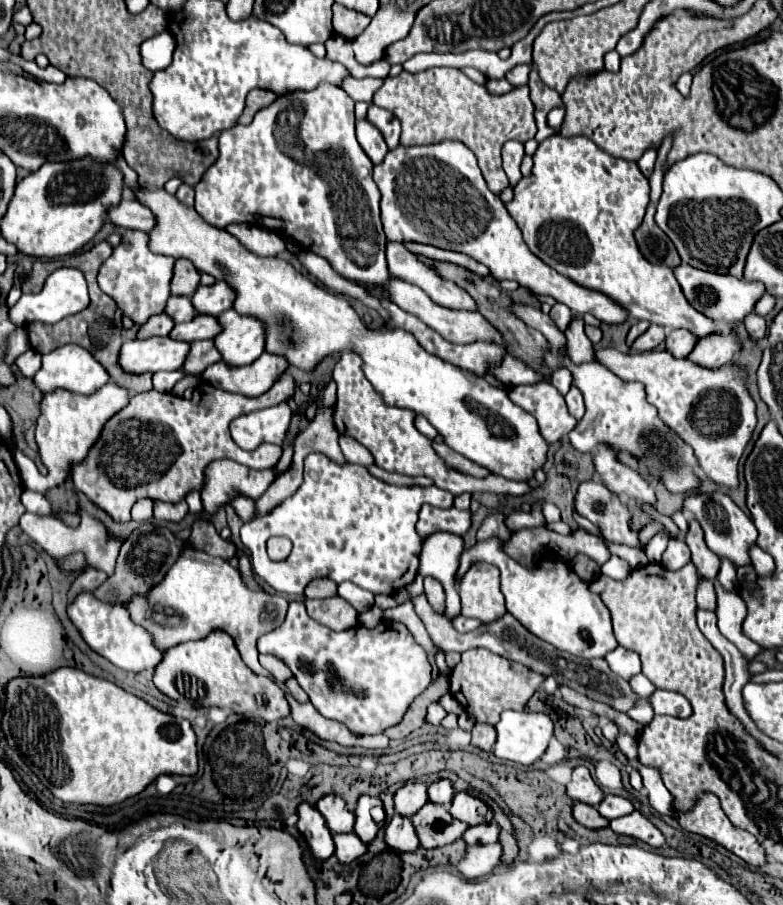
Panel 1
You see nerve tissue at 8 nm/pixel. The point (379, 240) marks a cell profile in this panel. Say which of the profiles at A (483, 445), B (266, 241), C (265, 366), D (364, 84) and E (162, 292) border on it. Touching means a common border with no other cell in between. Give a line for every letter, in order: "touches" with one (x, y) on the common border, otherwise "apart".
A: touches (206, 221)
B: touches (253, 224)
C: apart
D: touches (347, 93)
E: apart

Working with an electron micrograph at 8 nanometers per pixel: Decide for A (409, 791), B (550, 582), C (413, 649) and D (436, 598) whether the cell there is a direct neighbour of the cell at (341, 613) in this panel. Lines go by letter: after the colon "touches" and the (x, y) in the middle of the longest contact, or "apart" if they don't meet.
A: apart
B: apart
C: touches (322, 624)
D: apart

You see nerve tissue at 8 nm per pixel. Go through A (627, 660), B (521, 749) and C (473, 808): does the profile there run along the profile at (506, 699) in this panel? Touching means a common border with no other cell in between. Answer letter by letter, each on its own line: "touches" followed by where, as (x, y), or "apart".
A: apart
B: touches (506, 710)
C: apart

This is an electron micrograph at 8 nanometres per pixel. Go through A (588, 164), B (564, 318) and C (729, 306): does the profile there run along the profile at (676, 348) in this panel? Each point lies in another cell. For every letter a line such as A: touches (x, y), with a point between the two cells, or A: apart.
A: touches (686, 329)
B: apart
C: apart

